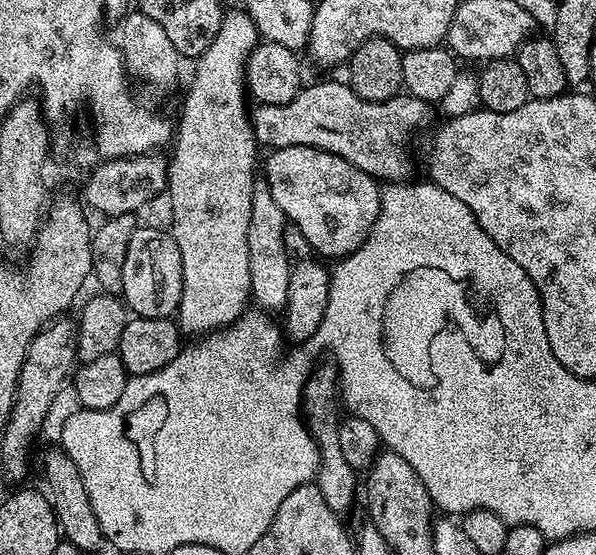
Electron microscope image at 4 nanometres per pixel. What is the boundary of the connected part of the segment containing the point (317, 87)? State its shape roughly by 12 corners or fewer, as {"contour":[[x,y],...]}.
{"contour":[[307,83],[258,104],[267,149],[336,154],[379,182],[406,182],[406,147],[431,105],[368,102],[349,83]]}

